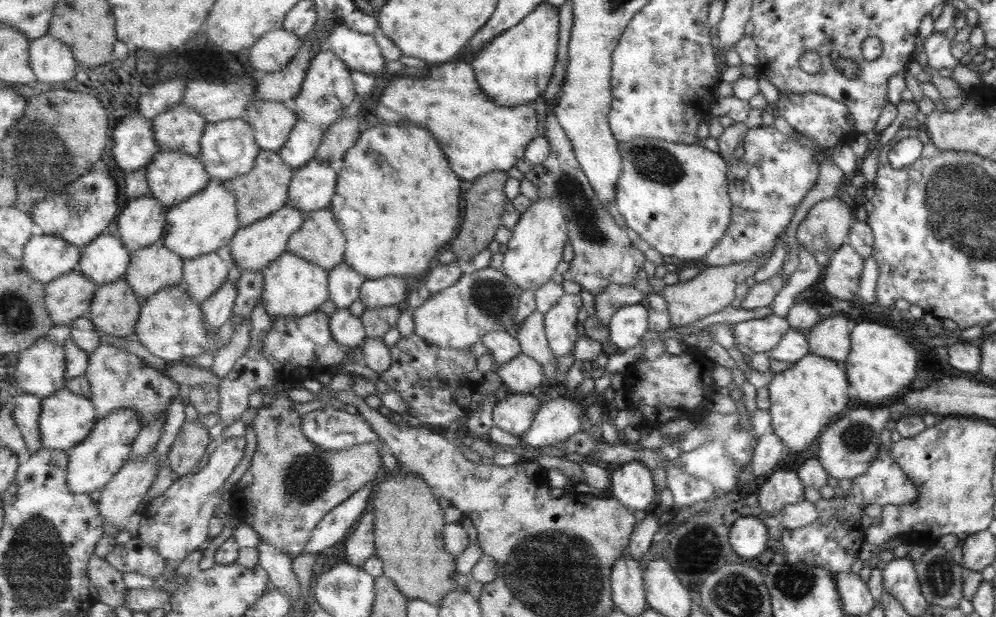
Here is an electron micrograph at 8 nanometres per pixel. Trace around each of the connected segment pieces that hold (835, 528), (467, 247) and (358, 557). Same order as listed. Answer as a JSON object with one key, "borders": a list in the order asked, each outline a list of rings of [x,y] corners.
{"borders":[[[[878,445],[877,456],[873,458],[865,474],[851,479],[851,488],[845,491],[845,496],[817,501],[814,504],[817,511],[815,522],[799,528],[785,529],[779,538],[781,546],[786,553],[795,552],[800,562],[820,566],[830,572],[849,572],[862,544],[863,508],[867,504],[885,506],[913,502],[917,493],[914,484],[905,478],[899,466],[889,458],[889,450]]],[[[494,170],[489,174],[479,177],[464,192],[466,211],[464,221],[460,226],[458,236],[450,242],[449,250],[455,254],[455,260],[463,267],[469,268],[472,260],[495,240],[495,234],[501,226],[501,216],[505,212],[507,196],[505,196],[505,182],[509,180],[507,170]]],[[[369,511],[360,518],[348,539],[342,544],[346,551],[345,562],[363,566],[365,560],[376,554],[375,538],[375,517],[372,511]]]]}

